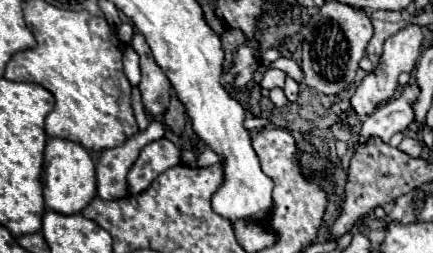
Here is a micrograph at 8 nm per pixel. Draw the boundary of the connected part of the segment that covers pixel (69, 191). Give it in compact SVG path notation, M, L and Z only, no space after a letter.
M49 138L45 146L45 206L59 214L79 214L89 200L97 194L95 186L95 164L89 152L69 140L63 138Z

